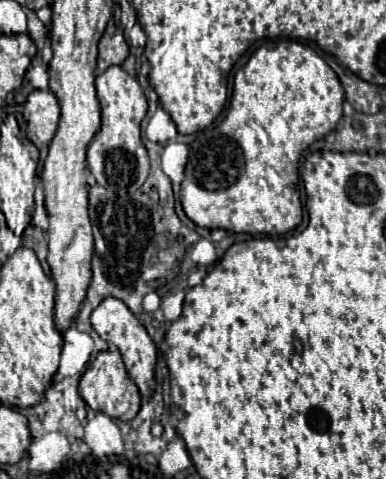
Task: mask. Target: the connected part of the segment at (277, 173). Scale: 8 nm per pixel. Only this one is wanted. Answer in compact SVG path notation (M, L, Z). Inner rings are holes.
M267 40L251 58L249 62L235 74L235 84L233 84L233 96L229 102L229 110L223 118L223 122L219 126L211 126L207 130L201 132L201 136L197 136L191 142L191 156L189 156L189 164L185 168L185 180L181 184L181 204L185 214L201 228L223 228L223 230L231 230L231 232L245 232L245 234L266 234L269 236L281 236L291 232L293 228L297 228L303 219L303 205L301 203L301 194L297 188L299 181L299 156L305 148L309 148L315 140L327 136L329 132L335 130L337 122L343 116L343 100L345 100L345 92L343 86L337 78L337 74L327 66L327 62L307 44L295 42L295 40Z

